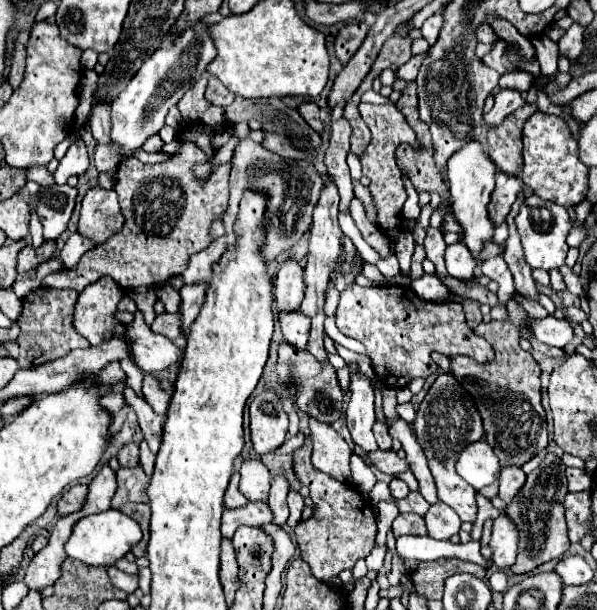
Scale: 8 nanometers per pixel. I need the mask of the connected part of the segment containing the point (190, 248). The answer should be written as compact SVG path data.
M199 126L187 128L179 136L185 144L193 144L191 152L177 154L161 164L143 164L137 158L121 160L115 184L121 212L125 216L121 232L113 234L105 244L89 250L75 268L45 276L41 282L45 288L71 288L81 292L87 284L103 276L113 278L123 290L159 286L169 278L179 276L185 270L189 256L211 244L211 222L227 210L231 164L213 168L209 180L201 186L193 178L191 166L197 160L211 160L215 152L209 140L211 136Z

